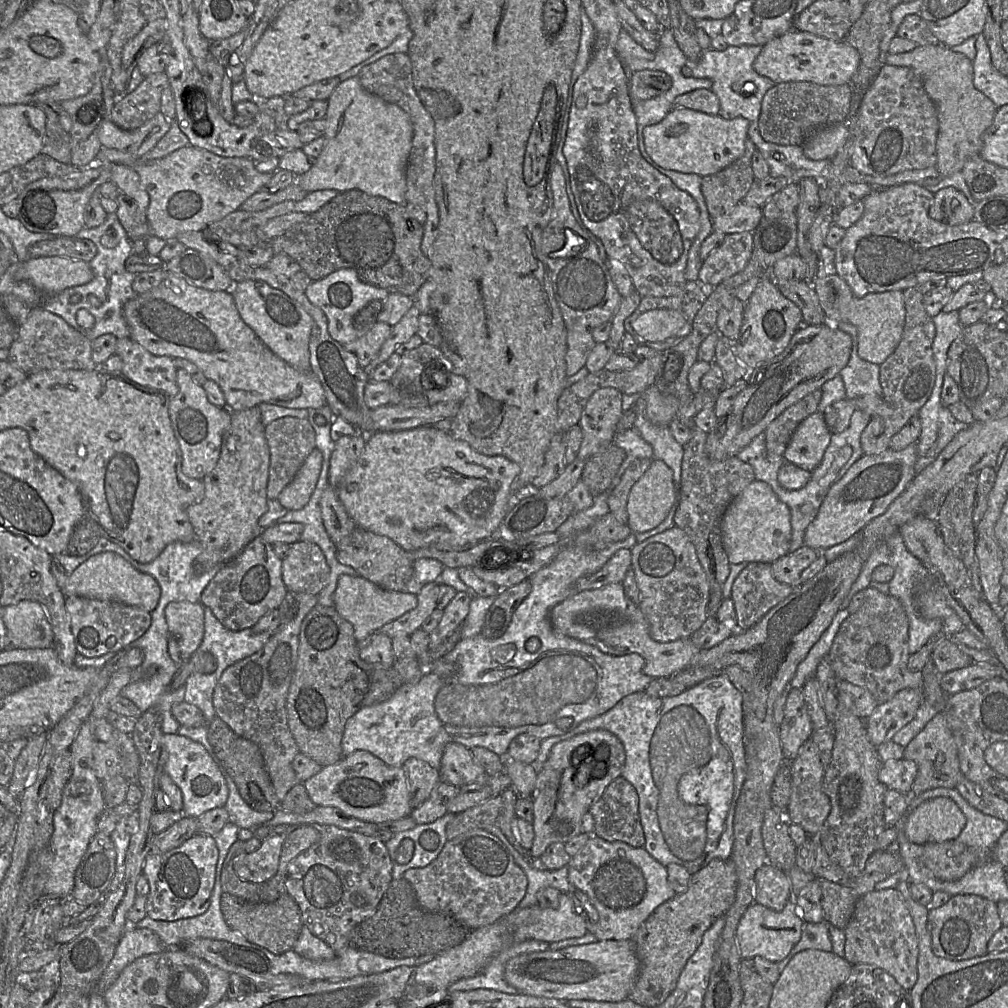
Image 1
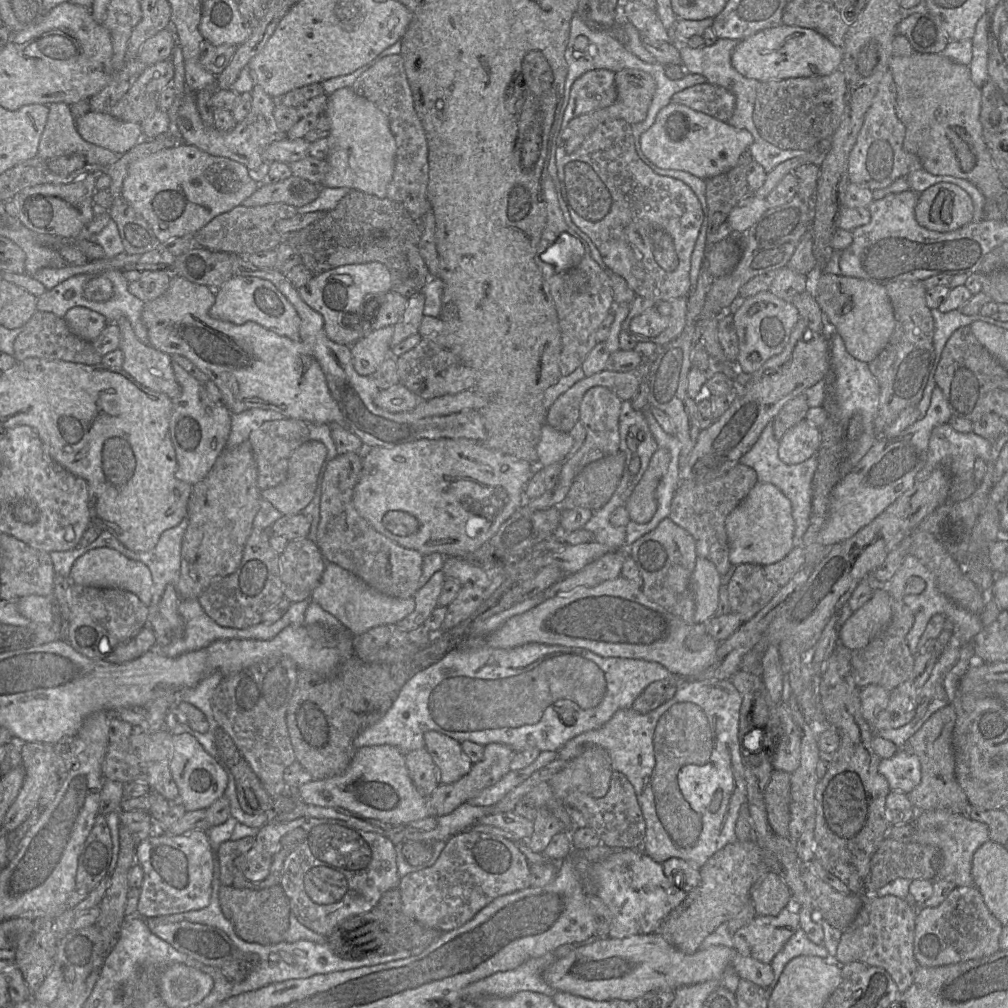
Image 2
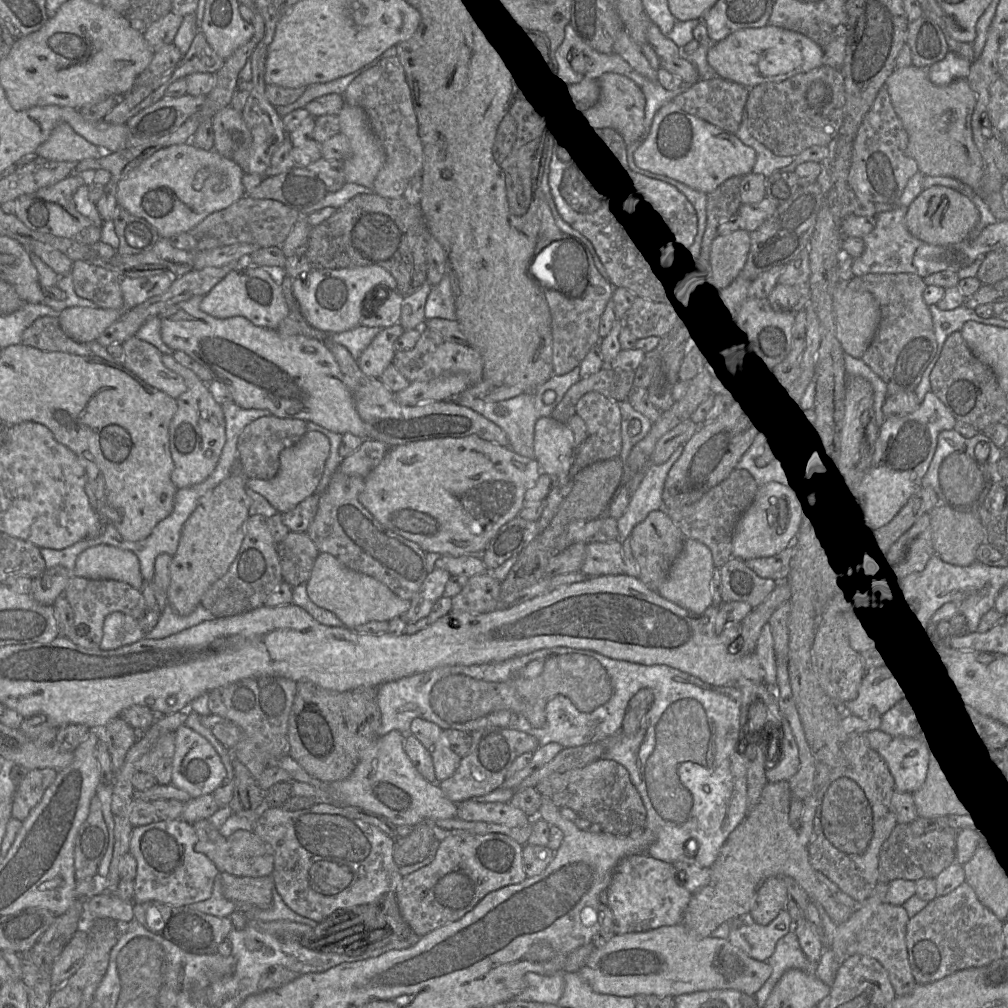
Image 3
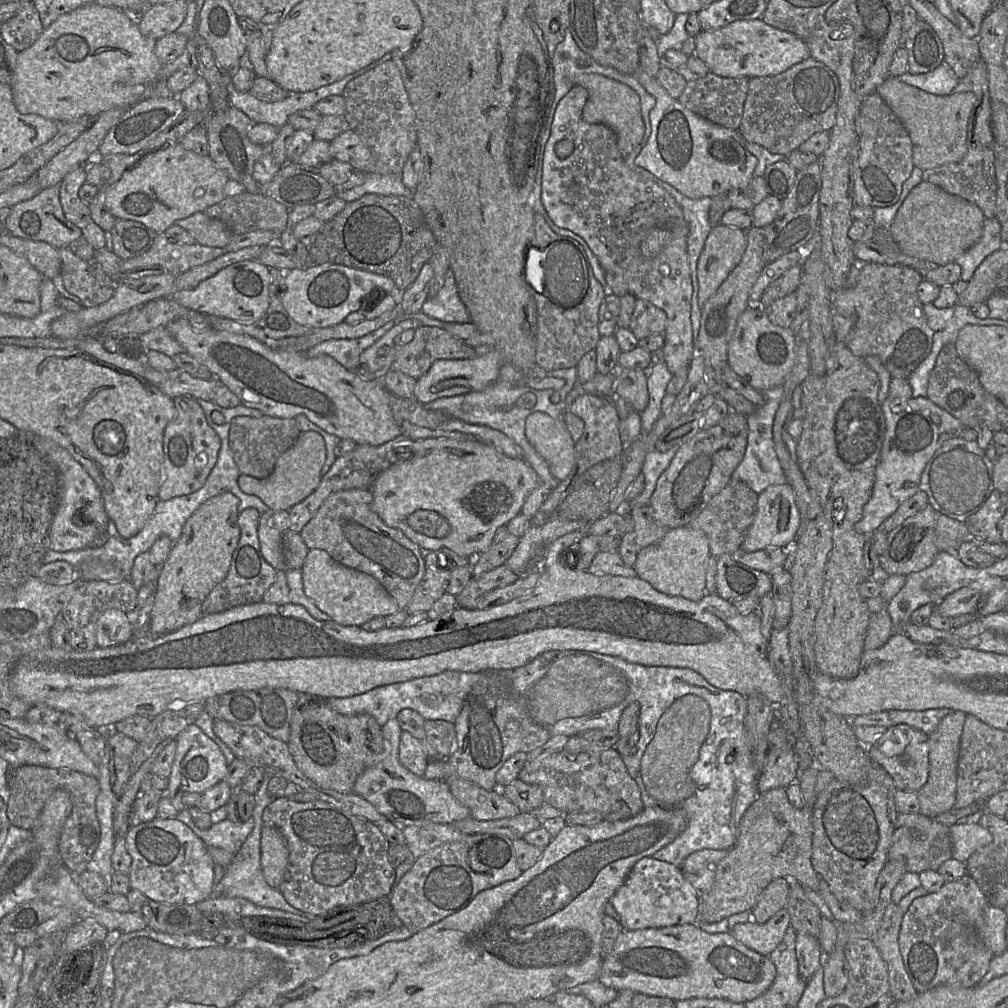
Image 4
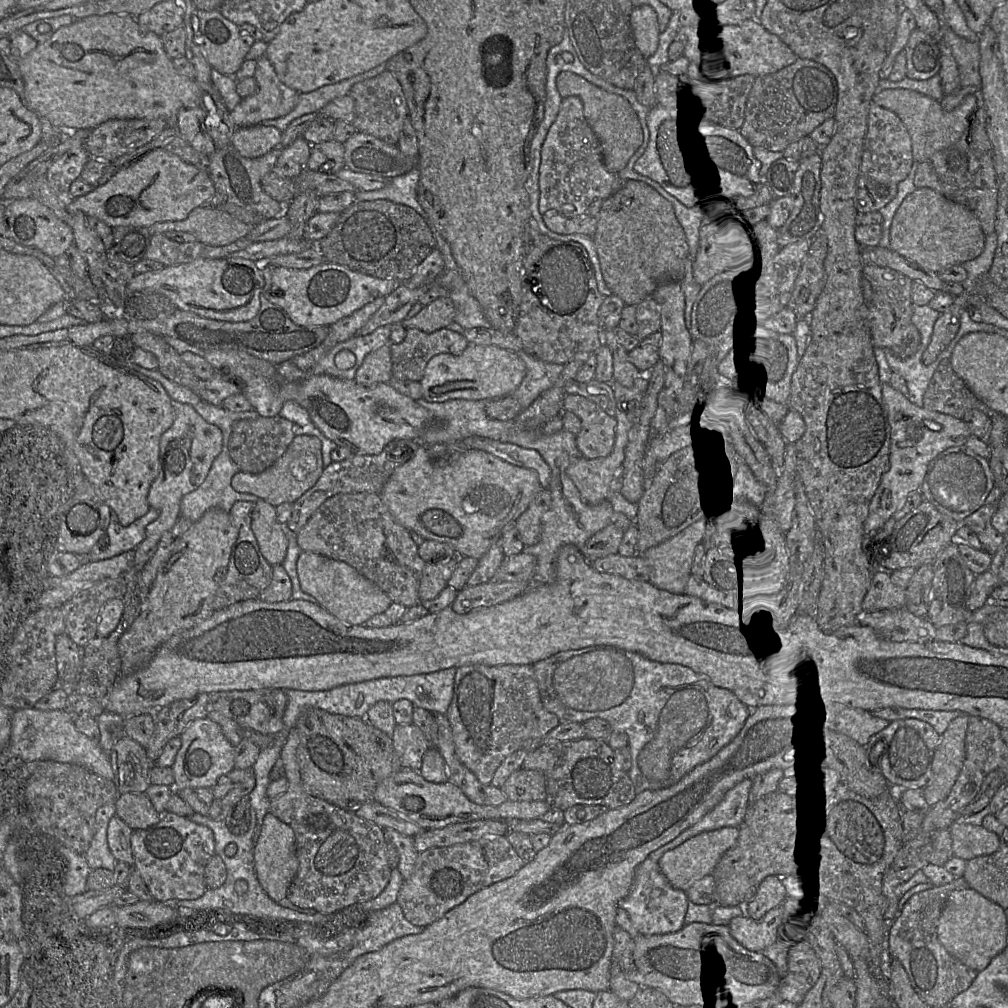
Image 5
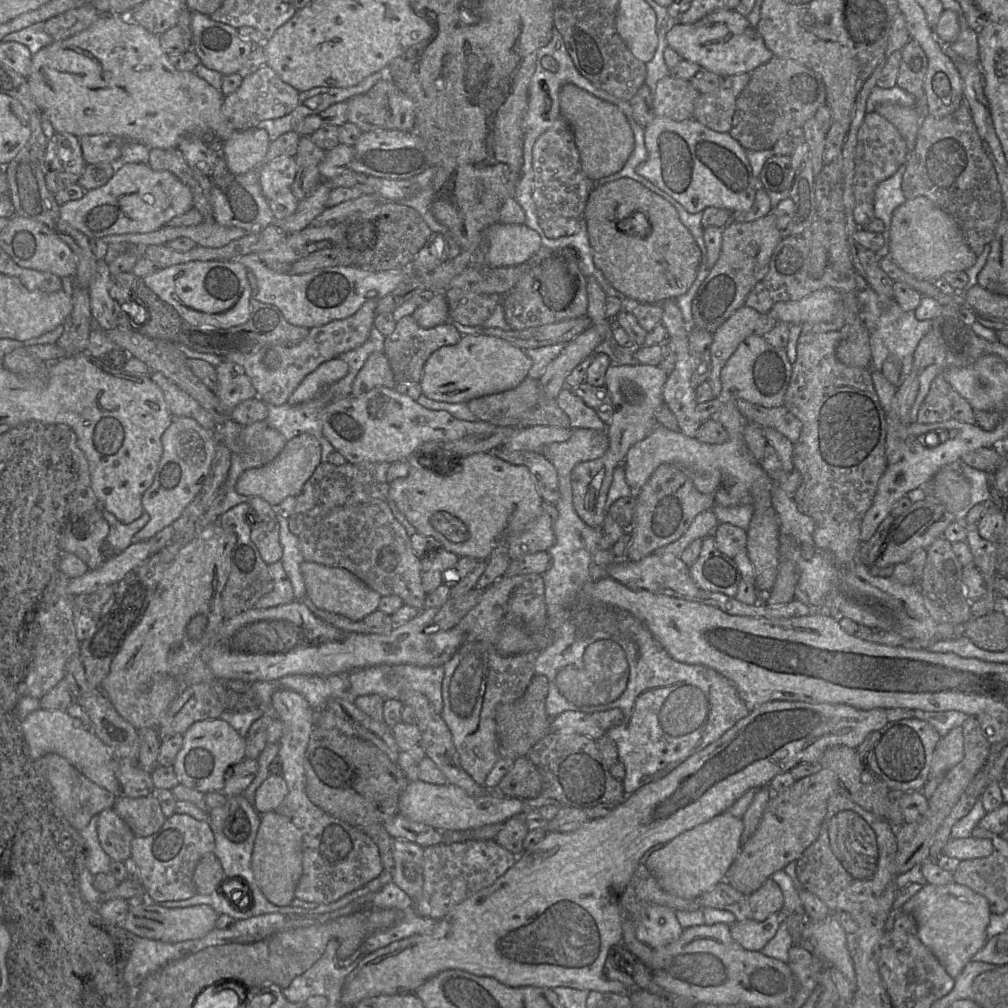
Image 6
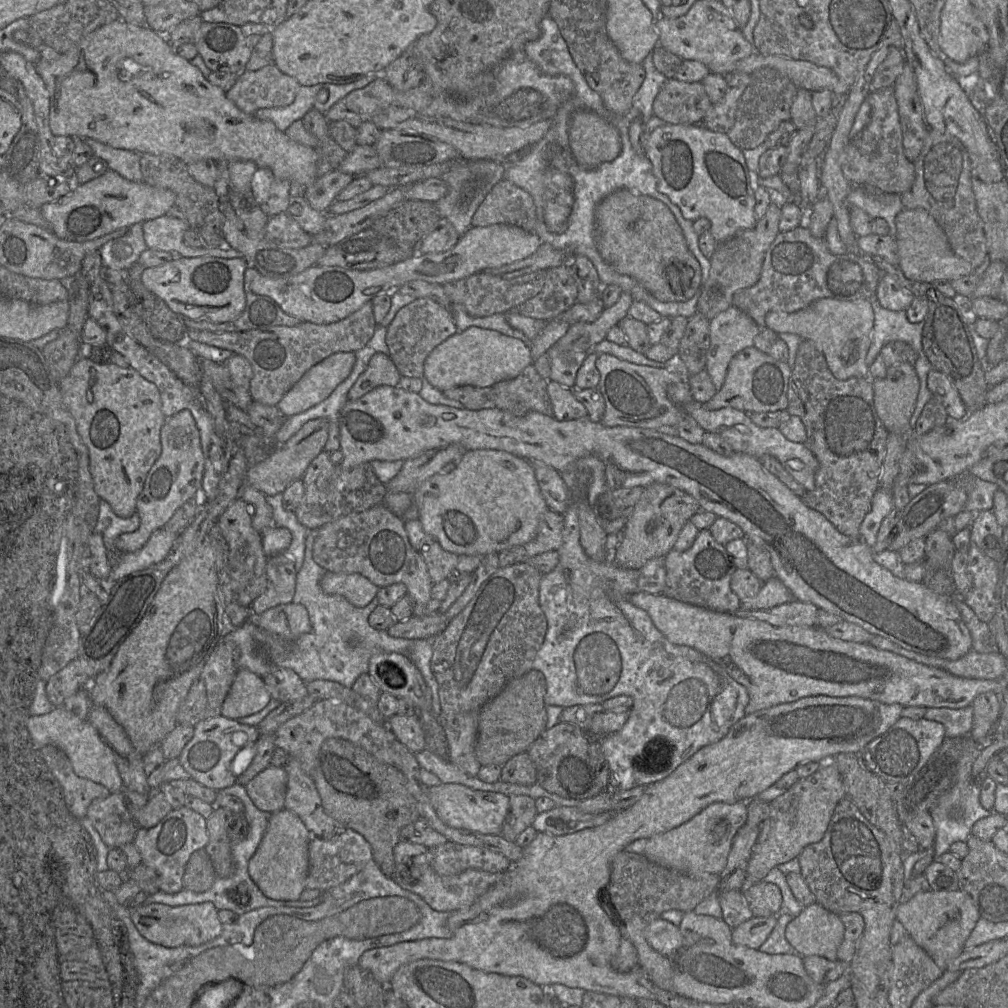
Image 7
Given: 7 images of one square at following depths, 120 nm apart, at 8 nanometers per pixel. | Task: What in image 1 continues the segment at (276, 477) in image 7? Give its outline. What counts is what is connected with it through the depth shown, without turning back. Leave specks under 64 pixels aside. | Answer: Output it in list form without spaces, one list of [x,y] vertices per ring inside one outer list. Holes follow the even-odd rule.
[[[314,448],[296,473],[293,480],[282,490],[277,501],[288,511],[306,506],[316,487],[322,468],[323,456]]]

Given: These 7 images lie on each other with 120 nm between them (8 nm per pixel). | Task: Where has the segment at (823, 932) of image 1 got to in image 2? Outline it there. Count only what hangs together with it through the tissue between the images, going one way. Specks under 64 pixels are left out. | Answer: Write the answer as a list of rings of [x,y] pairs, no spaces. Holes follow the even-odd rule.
[[[798,929],[770,963],[774,973],[773,981],[767,988],[770,993],[777,984],[785,966],[800,955],[818,956],[823,959],[829,957],[828,951],[823,944],[813,943],[802,929]]]

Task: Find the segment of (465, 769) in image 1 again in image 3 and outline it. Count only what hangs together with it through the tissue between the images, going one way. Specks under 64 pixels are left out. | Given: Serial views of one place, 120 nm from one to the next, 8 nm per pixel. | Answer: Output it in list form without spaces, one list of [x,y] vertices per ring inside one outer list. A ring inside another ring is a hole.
[[[415,718],[410,733],[429,751],[437,783],[450,778],[458,769],[461,757],[449,747],[443,729],[431,721]]]

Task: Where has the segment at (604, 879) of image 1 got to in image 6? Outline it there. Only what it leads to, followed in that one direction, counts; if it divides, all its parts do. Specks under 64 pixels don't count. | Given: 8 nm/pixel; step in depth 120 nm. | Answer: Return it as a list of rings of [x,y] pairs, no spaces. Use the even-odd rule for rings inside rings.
[[[650,904],[642,910],[637,927],[637,938],[652,947],[661,948],[680,938],[683,933],[676,910],[659,904]]]

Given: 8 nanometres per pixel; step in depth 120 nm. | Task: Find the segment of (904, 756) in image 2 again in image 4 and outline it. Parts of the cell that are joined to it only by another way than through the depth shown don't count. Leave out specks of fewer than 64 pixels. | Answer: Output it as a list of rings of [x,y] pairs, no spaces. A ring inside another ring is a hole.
[[[892,725],[874,743],[866,747],[866,753],[888,772],[897,789],[917,793],[929,777],[928,738],[927,734],[909,725]]]

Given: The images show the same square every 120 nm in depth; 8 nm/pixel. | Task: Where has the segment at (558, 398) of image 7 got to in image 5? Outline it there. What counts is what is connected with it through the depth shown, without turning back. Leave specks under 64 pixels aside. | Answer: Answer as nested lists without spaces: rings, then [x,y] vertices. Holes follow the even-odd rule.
[[[565,395],[562,409],[576,415],[581,422],[581,430],[575,436],[575,445],[581,457],[598,459],[611,453],[615,417],[608,416],[596,404],[579,395]]]

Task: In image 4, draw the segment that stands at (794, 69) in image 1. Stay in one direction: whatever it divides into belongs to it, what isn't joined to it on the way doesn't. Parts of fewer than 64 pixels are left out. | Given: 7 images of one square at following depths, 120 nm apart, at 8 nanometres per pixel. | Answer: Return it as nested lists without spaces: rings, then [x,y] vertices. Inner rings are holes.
[[[762,19],[737,20],[712,31],[701,31],[695,37],[694,54],[721,77],[762,77],[784,72],[810,58],[807,45],[796,35],[774,28]]]

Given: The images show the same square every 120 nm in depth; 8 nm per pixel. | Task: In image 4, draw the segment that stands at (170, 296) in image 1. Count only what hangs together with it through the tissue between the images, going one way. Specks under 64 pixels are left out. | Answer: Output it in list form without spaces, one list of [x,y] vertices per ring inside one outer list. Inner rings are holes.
[[[185,318],[171,321],[165,329],[183,347],[184,352],[205,366],[245,407],[258,409],[264,415],[277,418],[305,415],[327,433],[340,439],[351,439],[357,445],[378,446],[403,435],[401,425],[391,410],[393,394],[384,387],[382,381],[364,380],[329,355],[308,357],[305,352],[274,350],[248,335],[212,328],[193,328]]]

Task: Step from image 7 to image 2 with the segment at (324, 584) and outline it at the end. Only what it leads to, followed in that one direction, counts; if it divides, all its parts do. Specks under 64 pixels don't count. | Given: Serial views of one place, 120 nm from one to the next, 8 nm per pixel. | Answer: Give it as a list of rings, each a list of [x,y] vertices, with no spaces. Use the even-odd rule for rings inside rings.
[[[331,562],[326,563],[321,580],[313,590],[310,600],[337,618],[352,636],[362,635],[381,625],[395,626],[415,609],[413,597],[403,599],[382,594],[359,577]]]

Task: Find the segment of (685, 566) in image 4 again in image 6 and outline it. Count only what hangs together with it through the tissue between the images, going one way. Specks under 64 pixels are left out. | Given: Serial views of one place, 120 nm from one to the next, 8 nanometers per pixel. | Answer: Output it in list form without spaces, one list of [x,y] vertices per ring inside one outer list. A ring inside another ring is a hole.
[[[710,509],[698,514],[687,531],[674,542],[660,548],[654,553],[661,555],[672,554],[680,557],[682,552],[696,539],[705,538],[717,527],[719,521],[715,512]]]

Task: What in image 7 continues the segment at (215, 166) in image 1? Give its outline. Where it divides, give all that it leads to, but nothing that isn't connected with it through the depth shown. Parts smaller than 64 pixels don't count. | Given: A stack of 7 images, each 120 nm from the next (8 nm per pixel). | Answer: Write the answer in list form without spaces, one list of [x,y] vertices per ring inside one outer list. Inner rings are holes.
[[[108,169],[86,183],[74,184],[66,195],[43,204],[39,210],[49,224],[49,230],[58,238],[84,242],[164,216],[173,206],[175,198],[175,193],[169,189],[154,187],[142,181],[130,181]]]

